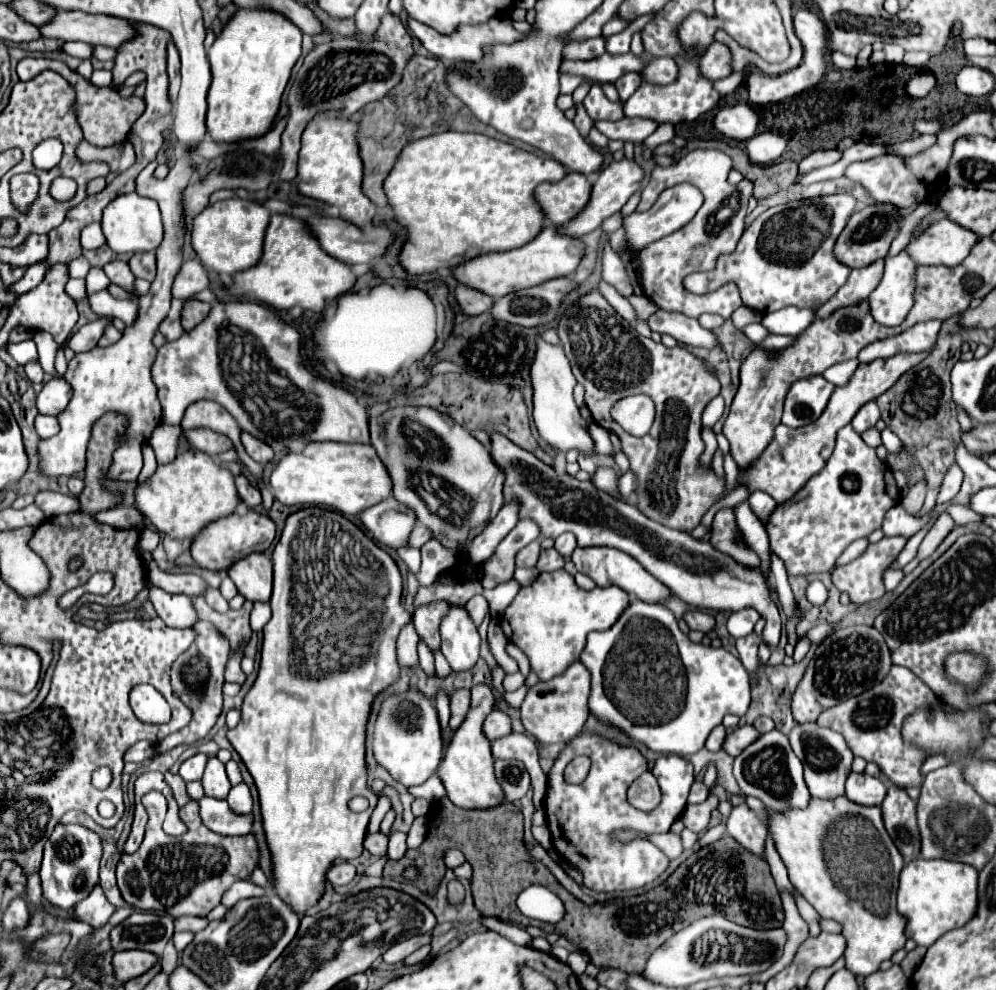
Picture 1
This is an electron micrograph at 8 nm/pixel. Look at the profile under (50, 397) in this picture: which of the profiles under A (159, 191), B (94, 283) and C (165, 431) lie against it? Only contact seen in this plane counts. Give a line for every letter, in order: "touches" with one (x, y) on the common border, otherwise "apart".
A: touches (69, 398)
B: apart
C: apart

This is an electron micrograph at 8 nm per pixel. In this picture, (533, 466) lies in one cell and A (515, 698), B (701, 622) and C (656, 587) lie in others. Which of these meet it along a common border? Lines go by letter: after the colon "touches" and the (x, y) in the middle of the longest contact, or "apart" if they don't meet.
A: apart
B: touches (702, 609)
C: touches (635, 559)

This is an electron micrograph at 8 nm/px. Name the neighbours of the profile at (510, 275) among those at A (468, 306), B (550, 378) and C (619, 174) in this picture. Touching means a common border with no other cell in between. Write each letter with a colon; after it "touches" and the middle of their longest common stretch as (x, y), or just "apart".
A: touches (478, 290)
B: apart
C: touches (567, 234)

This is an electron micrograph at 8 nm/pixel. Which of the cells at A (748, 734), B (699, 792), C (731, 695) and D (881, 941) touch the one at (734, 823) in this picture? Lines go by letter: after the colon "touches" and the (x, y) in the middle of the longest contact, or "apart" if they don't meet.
A: apart
B: apart
C: apart
D: touches (767, 829)

